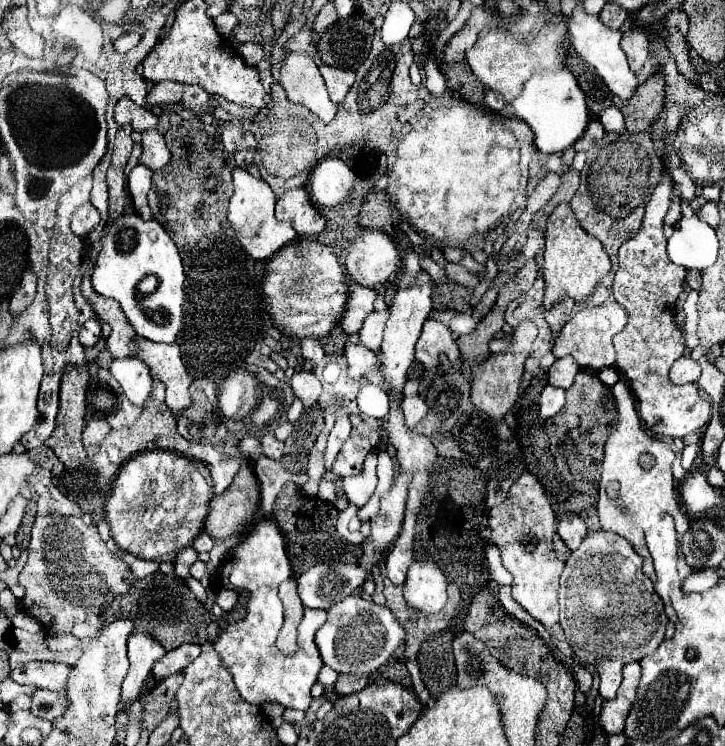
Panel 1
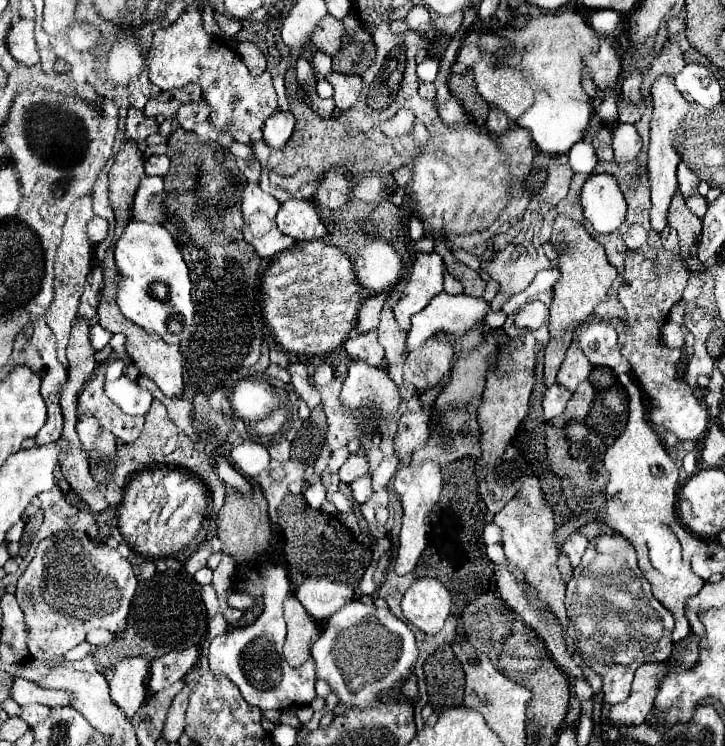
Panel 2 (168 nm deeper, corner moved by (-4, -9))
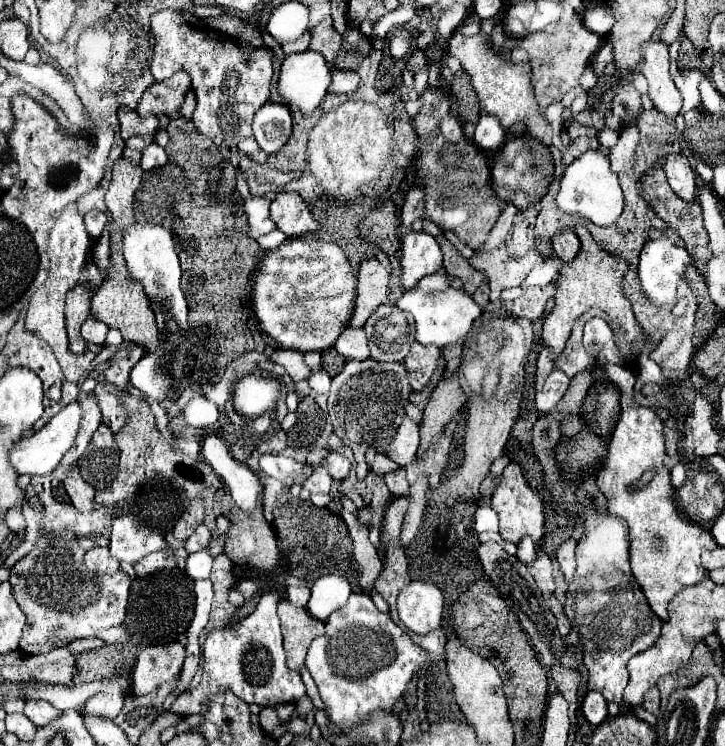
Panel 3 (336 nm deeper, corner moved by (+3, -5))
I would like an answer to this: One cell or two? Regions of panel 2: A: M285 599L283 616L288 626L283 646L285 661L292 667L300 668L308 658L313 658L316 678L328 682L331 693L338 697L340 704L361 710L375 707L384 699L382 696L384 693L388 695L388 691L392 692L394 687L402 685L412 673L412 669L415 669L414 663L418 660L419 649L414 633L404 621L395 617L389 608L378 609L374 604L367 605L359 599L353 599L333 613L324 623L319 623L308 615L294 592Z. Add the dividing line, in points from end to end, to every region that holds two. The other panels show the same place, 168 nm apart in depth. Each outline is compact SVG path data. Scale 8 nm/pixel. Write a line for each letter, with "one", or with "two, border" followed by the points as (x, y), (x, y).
A: two, border (322, 623), (319, 636), (310, 647), (311, 657)

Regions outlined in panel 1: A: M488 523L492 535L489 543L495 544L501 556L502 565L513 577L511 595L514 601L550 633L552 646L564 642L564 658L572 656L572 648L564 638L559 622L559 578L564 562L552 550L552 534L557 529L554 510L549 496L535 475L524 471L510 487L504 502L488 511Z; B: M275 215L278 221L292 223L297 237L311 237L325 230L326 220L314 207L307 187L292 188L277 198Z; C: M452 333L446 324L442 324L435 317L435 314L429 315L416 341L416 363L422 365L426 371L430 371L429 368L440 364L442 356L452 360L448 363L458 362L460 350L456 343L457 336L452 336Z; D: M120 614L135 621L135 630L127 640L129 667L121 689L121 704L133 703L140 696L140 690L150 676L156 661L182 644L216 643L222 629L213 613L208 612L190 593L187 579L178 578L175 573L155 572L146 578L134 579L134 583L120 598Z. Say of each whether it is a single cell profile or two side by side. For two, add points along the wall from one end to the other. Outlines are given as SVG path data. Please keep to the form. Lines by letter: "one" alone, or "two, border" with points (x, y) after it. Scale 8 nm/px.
A: one
B: one
C: one
D: two, border (134, 632), (139, 630), (147, 631), (167, 650)

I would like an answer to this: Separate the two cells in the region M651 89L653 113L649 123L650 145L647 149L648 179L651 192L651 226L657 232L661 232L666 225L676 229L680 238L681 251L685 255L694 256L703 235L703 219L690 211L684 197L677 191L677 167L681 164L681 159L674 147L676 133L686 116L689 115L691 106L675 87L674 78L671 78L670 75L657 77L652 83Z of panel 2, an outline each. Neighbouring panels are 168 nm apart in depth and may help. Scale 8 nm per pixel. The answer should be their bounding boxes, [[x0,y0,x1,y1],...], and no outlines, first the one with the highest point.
[[647,75,691,232],[667,191,703,256]]

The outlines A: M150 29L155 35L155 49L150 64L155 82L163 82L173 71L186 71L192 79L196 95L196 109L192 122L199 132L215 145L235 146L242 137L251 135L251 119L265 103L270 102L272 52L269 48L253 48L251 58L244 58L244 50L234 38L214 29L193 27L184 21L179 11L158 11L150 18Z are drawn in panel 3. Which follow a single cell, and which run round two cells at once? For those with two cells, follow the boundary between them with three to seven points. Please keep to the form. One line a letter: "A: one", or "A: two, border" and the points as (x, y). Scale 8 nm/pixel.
A: one

